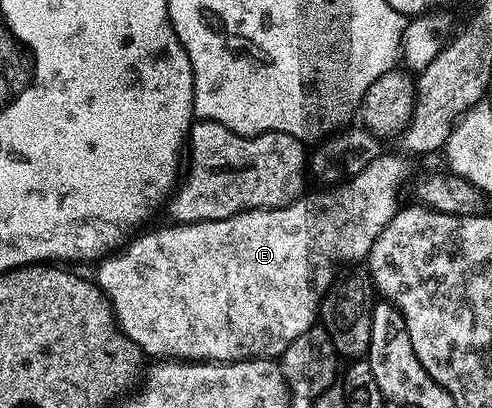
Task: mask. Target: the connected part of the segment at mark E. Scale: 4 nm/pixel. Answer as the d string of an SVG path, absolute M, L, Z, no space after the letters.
M380 154L356 176L349 176L334 186L324 187L319 190L323 192L315 192L312 196L304 194L289 206L258 208L257 210L242 212L233 218L221 218L220 220L202 220L192 224L172 223L167 226L171 228L159 228L156 232L145 233L144 236L137 237L138 235L136 235L130 241L130 243L132 242L131 245L128 243L98 261L99 273L94 273L93 279L111 304L116 324L148 357L155 356L151 358L189 360L192 362L230 362L233 360L262 360L264 358L282 357L285 349L293 342L297 342L297 338L301 338L301 334L305 334L305 330L316 327L319 320L319 304L323 301L323 295L329 290L329 286L334 282L337 275L335 264L343 264L346 260L362 261L366 258L383 227L393 218L393 214L399 211L401 207L399 187L406 182L407 175L409 175L408 180L412 175L410 166L402 160L404 157L399 156Z

